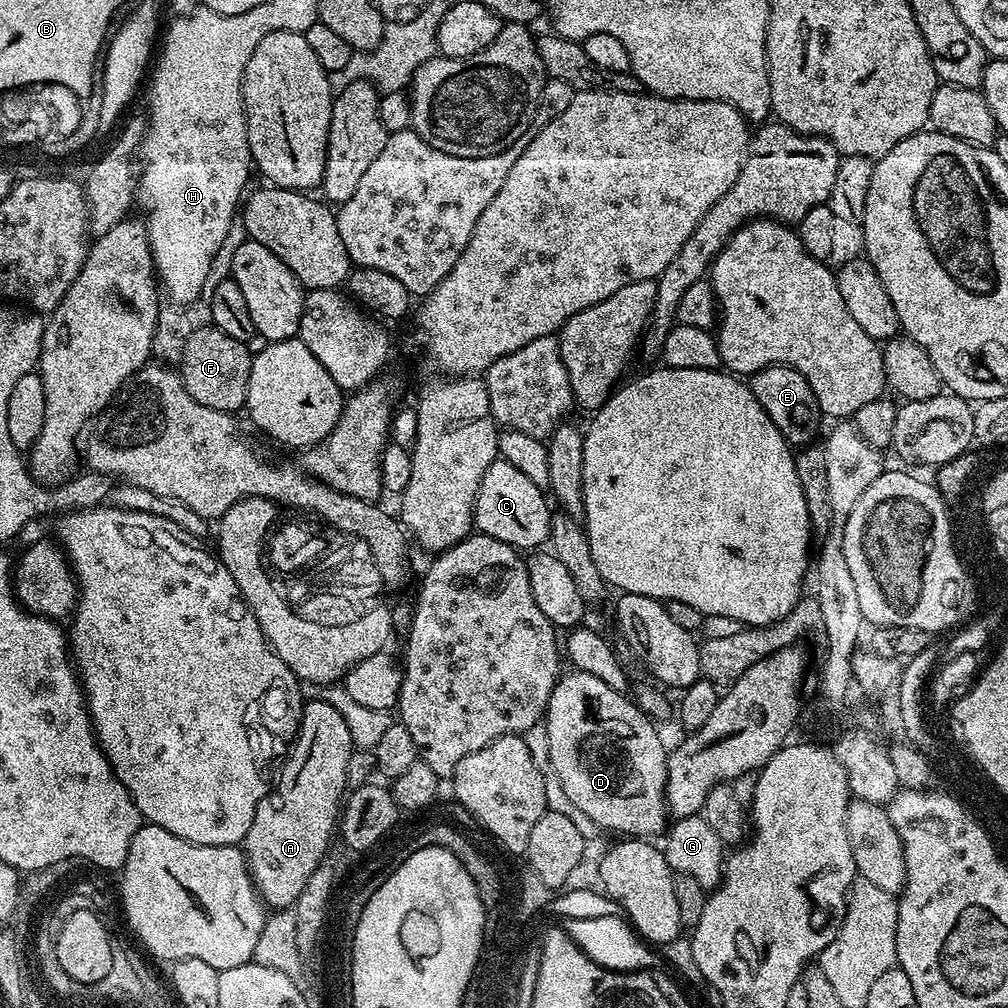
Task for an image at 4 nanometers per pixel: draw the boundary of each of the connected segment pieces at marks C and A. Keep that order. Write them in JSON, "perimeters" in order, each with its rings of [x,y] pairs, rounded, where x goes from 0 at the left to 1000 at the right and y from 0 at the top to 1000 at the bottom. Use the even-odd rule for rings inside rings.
{"perimeters":[[[[493,454],[482,470],[478,470],[478,482],[474,482],[468,507],[471,527],[477,532],[494,534],[494,538],[502,538],[513,546],[535,545],[545,539],[547,530],[549,505],[544,504],[544,500],[546,496],[541,485],[530,482],[530,478],[526,478],[526,474],[511,462],[506,462],[506,458]]],[[[305,695],[298,707],[298,722],[281,755],[278,775],[271,777],[256,796],[252,815],[248,815],[248,823],[240,834],[250,875],[267,902],[289,902],[308,867],[322,856],[321,848],[329,825],[331,829],[334,824],[339,795],[346,781],[345,757],[349,746],[346,721],[335,704],[321,695]]]]}

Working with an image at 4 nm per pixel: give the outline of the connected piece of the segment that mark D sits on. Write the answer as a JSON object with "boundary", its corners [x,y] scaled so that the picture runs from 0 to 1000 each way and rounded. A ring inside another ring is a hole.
{"boundary":[[[570,665],[564,668],[564,671],[560,669],[553,674],[542,707],[546,756],[553,765],[559,784],[596,823],[604,821],[623,831],[654,830],[664,816],[665,807],[659,793],[663,767],[661,741],[651,727],[652,719],[620,688],[605,685],[605,681],[589,673],[589,669]]]}

